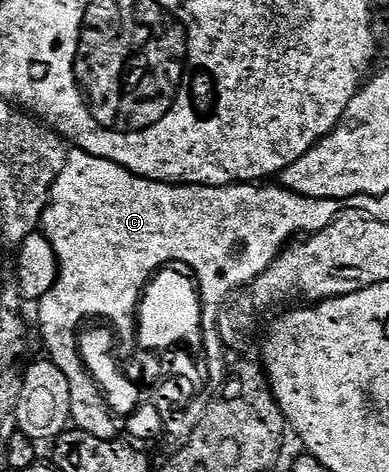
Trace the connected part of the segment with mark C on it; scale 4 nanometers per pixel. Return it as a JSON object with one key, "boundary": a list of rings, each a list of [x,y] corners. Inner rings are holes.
{"boundary":[[[72,148],[67,154],[67,162],[61,171],[61,175],[57,175],[57,179],[51,188],[51,197],[47,201],[47,209],[43,213],[41,222],[42,236],[47,238],[48,243],[53,247],[55,258],[59,264],[59,275],[55,278],[53,287],[44,297],[39,298],[37,308],[39,308],[39,333],[43,336],[43,345],[47,348],[46,356],[57,367],[61,367],[61,371],[65,375],[65,379],[69,379],[69,395],[71,396],[71,420],[74,428],[83,429],[89,435],[97,435],[106,441],[111,438],[111,421],[107,421],[107,413],[103,413],[103,405],[99,401],[99,397],[95,394],[95,389],[91,389],[91,383],[83,376],[79,361],[76,361],[75,350],[73,345],[73,329],[79,327],[83,312],[91,310],[99,310],[101,315],[114,317],[114,319],[131,319],[135,309],[135,297],[140,295],[141,289],[145,287],[145,279],[151,270],[156,266],[170,266],[171,262],[178,261],[189,263],[191,267],[198,270],[198,277],[207,285],[203,288],[203,294],[207,295],[207,301],[210,307],[207,308],[206,328],[211,331],[211,341],[216,341],[219,337],[217,328],[217,309],[216,294],[212,287],[215,285],[243,285],[256,281],[265,270],[270,267],[277,259],[280,249],[284,248],[292,239],[298,238],[300,235],[310,235],[320,233],[325,227],[329,227],[329,223],[334,217],[344,212],[344,202],[334,201],[333,199],[313,199],[312,197],[296,197],[294,193],[288,189],[280,187],[278,184],[268,184],[266,187],[260,187],[255,183],[236,183],[234,185],[176,185],[165,181],[151,181],[147,177],[139,177],[135,173],[130,173],[125,167],[121,167],[117,163],[113,163],[109,159],[101,159],[97,155],[89,155],[84,149]]]}

